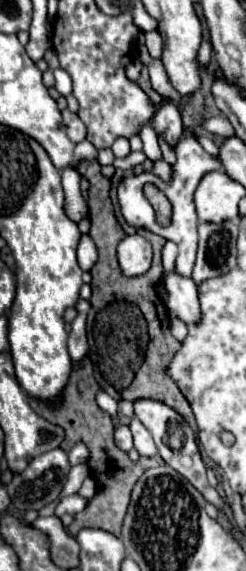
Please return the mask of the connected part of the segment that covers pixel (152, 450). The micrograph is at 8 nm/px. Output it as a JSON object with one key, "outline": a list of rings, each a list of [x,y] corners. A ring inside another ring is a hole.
{"outline":[[[137,417],[131,419],[129,429],[131,429],[131,433],[133,433],[135,449],[139,451],[139,455],[143,455],[143,457],[155,457],[155,455],[157,455],[157,447],[155,447],[155,443],[153,443],[153,437],[151,437],[151,433],[143,427],[143,423],[141,423]]]}

